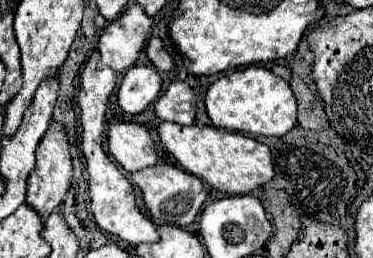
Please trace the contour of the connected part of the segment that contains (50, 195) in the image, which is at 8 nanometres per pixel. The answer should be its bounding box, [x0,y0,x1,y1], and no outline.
[26,122,72,220]

